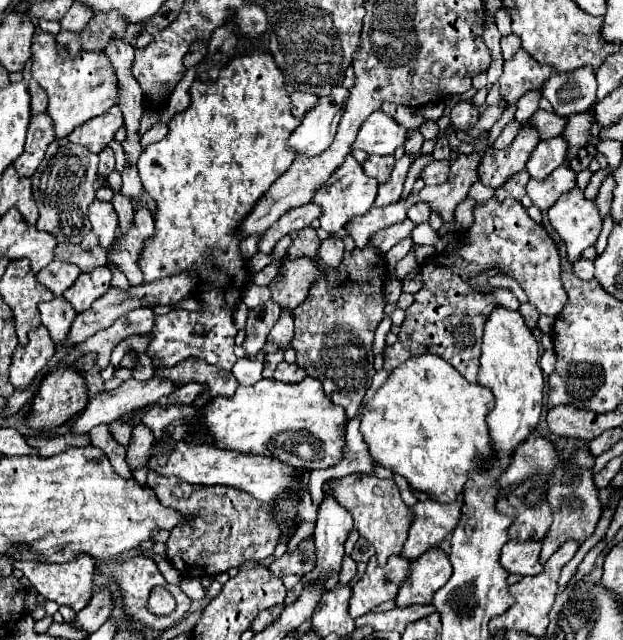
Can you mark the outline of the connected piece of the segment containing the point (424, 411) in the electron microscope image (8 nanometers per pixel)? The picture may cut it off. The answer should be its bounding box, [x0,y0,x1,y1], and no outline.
[360,353,492,501]

